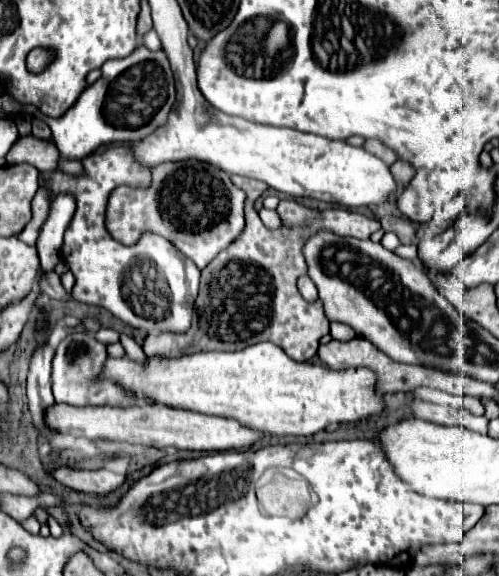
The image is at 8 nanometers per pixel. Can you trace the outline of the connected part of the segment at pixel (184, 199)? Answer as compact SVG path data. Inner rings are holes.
M186 161L186 163L164 163L164 167L152 169L152 185L150 189L132 189L132 187L116 187L108 197L106 211L106 227L108 233L124 243L134 245L142 231L154 231L166 237L180 253L194 261L198 269L204 269L218 251L230 245L244 227L244 191L230 183L230 177L218 167L210 167L208 163Z

